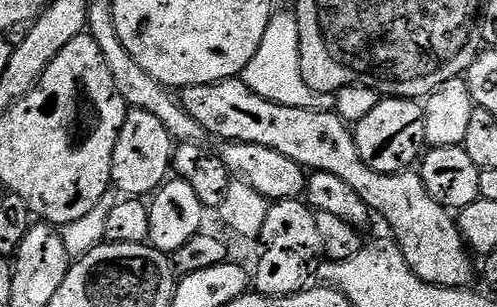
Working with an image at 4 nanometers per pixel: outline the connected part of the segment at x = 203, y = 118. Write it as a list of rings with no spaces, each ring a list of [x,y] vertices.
[[[241,79],[217,81],[207,85],[190,85],[187,89],[181,90],[180,100],[204,131],[211,133],[214,137],[223,137],[221,139],[223,142],[243,141],[249,145],[263,145],[280,151],[280,155],[288,155],[288,159],[292,159],[307,170],[331,173],[344,179],[344,183],[348,183],[348,187],[352,187],[352,191],[356,191],[356,195],[360,195],[360,199],[364,199],[364,203],[370,206],[377,216],[379,213],[394,228],[393,236],[402,246],[404,259],[410,264],[415,275],[430,285],[443,285],[449,289],[465,289],[471,284],[470,280],[476,277],[473,261],[475,258],[468,252],[468,246],[462,239],[462,232],[458,229],[455,214],[436,199],[432,199],[432,195],[428,195],[422,182],[421,172],[381,173],[372,171],[372,167],[368,167],[368,163],[364,163],[364,159],[360,159],[360,151],[354,142],[351,126],[343,121],[337,112],[327,111],[322,107],[279,105],[277,101],[269,101],[256,95],[256,91],[252,91]]]

